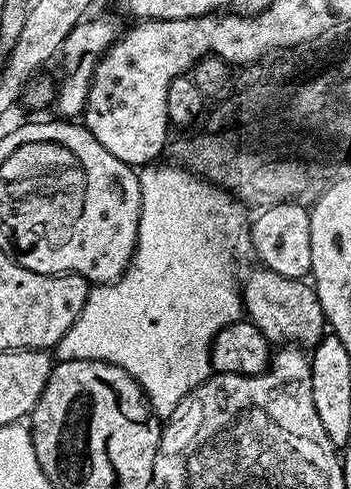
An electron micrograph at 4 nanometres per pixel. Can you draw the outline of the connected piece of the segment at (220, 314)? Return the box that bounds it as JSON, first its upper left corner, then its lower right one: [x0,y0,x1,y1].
[57,164,251,420]

